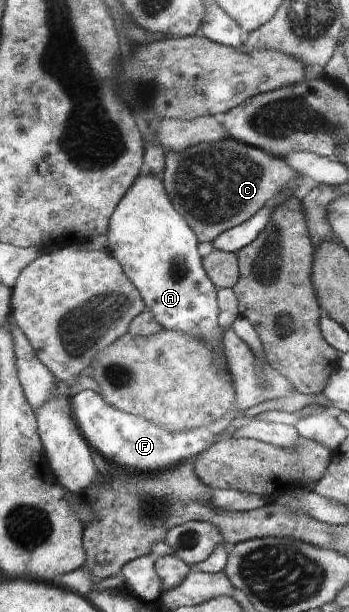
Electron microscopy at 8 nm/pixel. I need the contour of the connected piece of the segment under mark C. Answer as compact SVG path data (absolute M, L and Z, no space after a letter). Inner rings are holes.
M229 136L214 143L186 147L180 153L168 151L165 156L161 179L166 193L172 207L186 219L200 243L212 242L226 230L248 221L276 199L286 185L297 188L305 182L305 177L288 167L282 158L273 157L258 147L242 145Z

